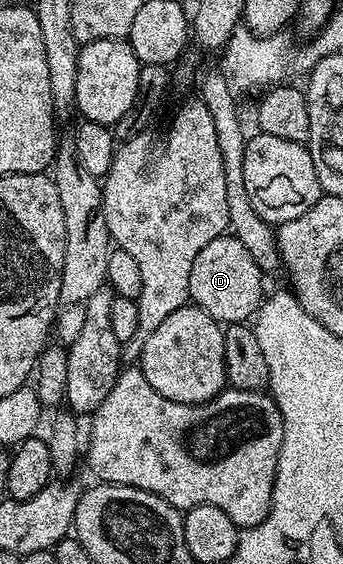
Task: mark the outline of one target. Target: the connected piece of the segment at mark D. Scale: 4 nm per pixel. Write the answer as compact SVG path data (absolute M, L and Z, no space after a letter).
M223 235L212 239L212 243L208 243L200 255L196 255L196 263L192 263L192 275L188 275L190 301L216 322L226 325L246 323L257 314L264 300L262 280L262 268L256 259L252 259L248 247L244 247L244 243L232 235Z

